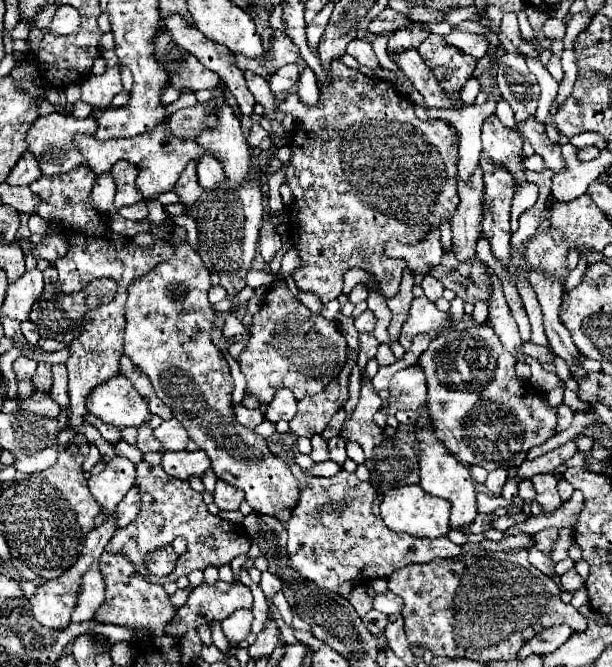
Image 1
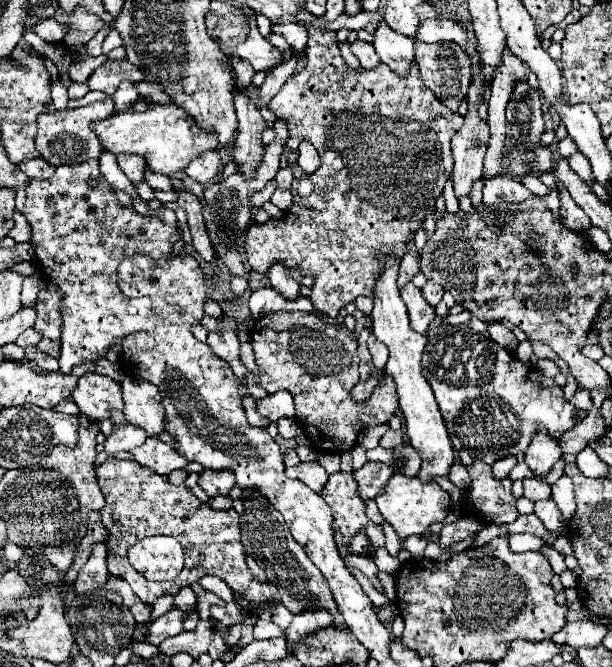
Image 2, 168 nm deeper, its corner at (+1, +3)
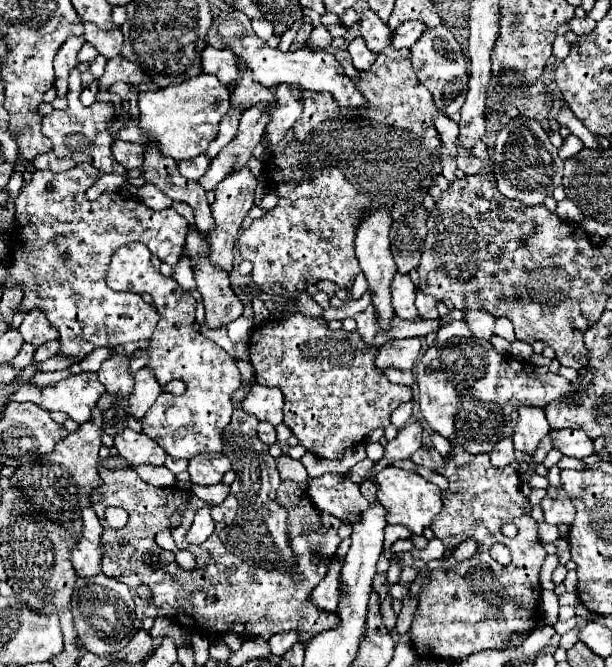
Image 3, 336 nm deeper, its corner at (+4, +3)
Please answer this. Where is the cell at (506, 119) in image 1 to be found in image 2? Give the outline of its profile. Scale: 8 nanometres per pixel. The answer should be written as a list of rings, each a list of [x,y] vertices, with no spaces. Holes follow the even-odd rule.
[[[535,175],[525,177],[525,179],[523,179],[523,185],[525,185],[533,195],[539,195],[539,197],[545,197],[545,195],[551,193],[551,189],[549,189],[547,185],[543,185]]]

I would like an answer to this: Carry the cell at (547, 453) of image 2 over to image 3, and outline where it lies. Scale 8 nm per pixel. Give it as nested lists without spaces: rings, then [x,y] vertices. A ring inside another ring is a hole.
[[[518,407],[518,427],[512,435],[514,447],[528,455],[534,455],[542,437],[550,431],[546,415],[538,407]]]

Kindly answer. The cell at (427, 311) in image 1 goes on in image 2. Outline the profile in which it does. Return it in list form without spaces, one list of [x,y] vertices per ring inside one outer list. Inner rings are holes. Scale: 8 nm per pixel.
[[[407,283],[399,291],[401,291],[401,299],[407,305],[411,327],[417,333],[425,333],[427,327],[429,327],[429,323],[435,319],[435,309],[429,307],[429,303],[423,299],[421,289],[417,289],[413,283]]]

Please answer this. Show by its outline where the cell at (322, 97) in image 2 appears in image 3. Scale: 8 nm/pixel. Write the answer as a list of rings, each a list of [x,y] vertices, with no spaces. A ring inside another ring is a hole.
[[[390,47],[390,51],[382,51],[370,71],[357,71],[348,51],[338,51],[336,59],[365,97],[368,107],[340,107],[332,93],[296,91],[302,101],[302,117],[294,123],[294,141],[286,147],[282,159],[270,159],[268,165],[264,165],[268,185],[278,191],[280,201],[262,219],[254,219],[238,241],[242,259],[254,265],[252,281],[262,293],[274,297],[286,297],[296,289],[308,289],[318,279],[328,279],[340,289],[350,289],[354,277],[360,273],[354,255],[358,221],[376,207],[388,209],[392,221],[398,221],[422,205],[426,191],[430,191],[436,175],[442,173],[442,141],[432,121],[432,117],[438,115],[438,107],[430,91],[422,87],[414,75],[410,49]]]

